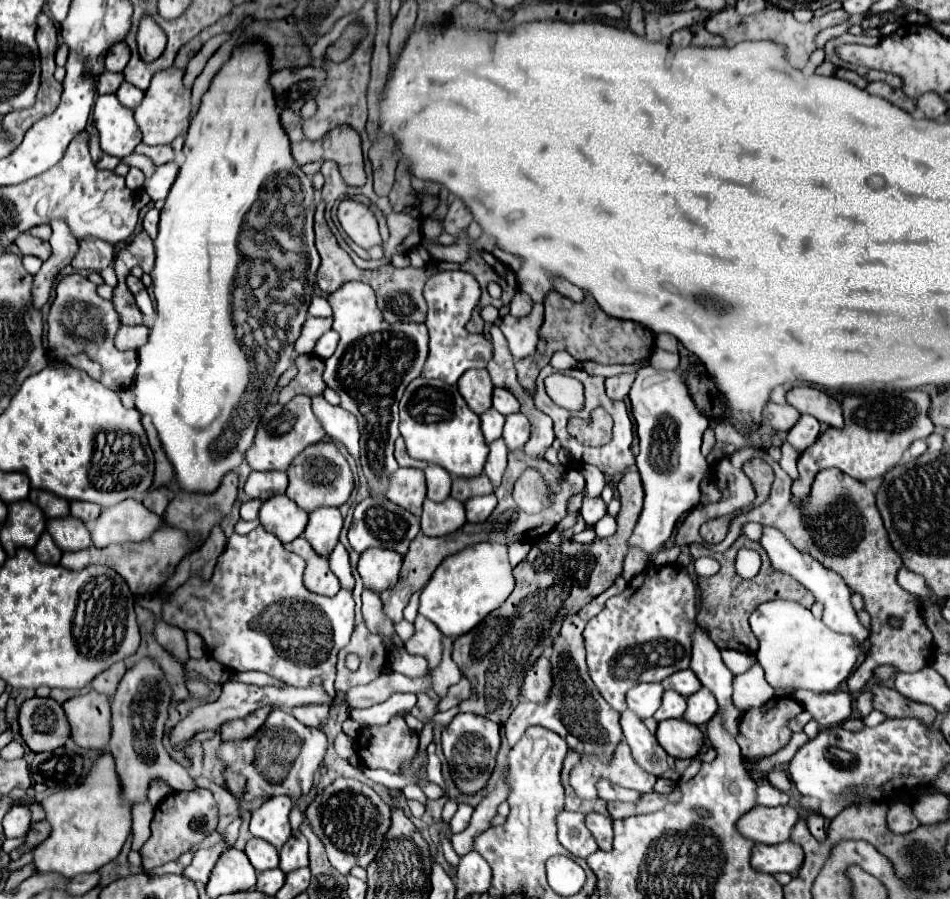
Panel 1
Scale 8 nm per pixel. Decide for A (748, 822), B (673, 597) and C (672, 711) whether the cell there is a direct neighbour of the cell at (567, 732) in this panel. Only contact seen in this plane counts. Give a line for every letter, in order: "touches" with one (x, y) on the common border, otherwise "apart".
A: apart
B: touches (585, 653)
C: apart

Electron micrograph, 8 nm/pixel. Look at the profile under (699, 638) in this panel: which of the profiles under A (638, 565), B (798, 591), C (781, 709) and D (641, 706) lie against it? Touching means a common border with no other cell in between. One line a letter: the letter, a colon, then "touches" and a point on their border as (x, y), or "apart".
A: apart
B: touches (708, 635)
C: touches (738, 724)
D: apart

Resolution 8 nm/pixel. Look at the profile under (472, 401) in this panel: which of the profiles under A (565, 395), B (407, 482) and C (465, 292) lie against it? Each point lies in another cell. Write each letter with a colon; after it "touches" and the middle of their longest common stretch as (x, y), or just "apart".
A: apart
B: apart
C: touches (469, 369)

